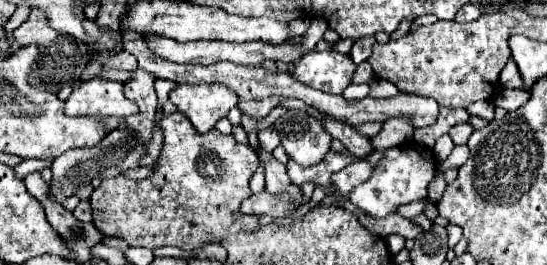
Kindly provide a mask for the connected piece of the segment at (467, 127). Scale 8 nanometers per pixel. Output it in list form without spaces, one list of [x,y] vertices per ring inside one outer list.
[[[460,123],[460,125],[454,125],[448,133],[452,137],[452,141],[458,145],[458,143],[466,143],[468,141],[468,135],[474,131],[474,127],[470,123]]]

